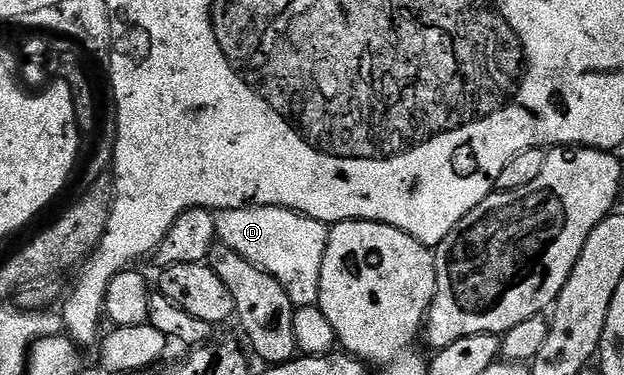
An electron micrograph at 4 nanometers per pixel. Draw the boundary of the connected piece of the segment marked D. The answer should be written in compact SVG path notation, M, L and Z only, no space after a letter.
M240 207L227 209L215 214L215 229L220 243L235 249L239 257L253 263L259 269L271 273L283 285L287 297L294 308L316 307L319 297L319 277L323 273L323 253L327 253L329 227L298 211L288 211L285 207Z

